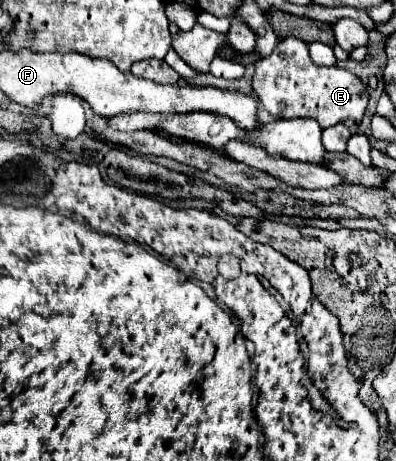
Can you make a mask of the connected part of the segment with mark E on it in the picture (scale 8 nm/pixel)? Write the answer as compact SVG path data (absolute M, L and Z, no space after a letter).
M281 39L273 53L255 63L253 93L261 99L263 107L275 119L297 119L311 117L325 129L339 121L363 119L369 103L369 87L351 71L343 67L321 67L309 59L307 43L299 39Z

